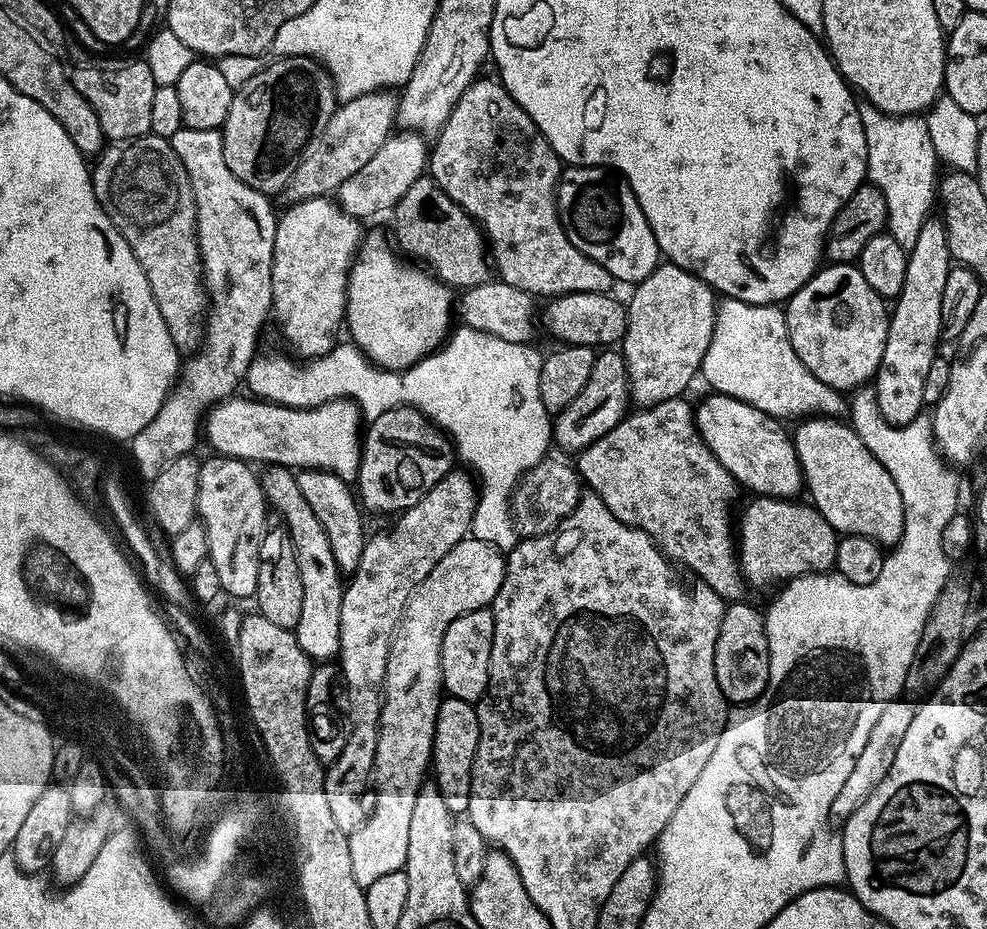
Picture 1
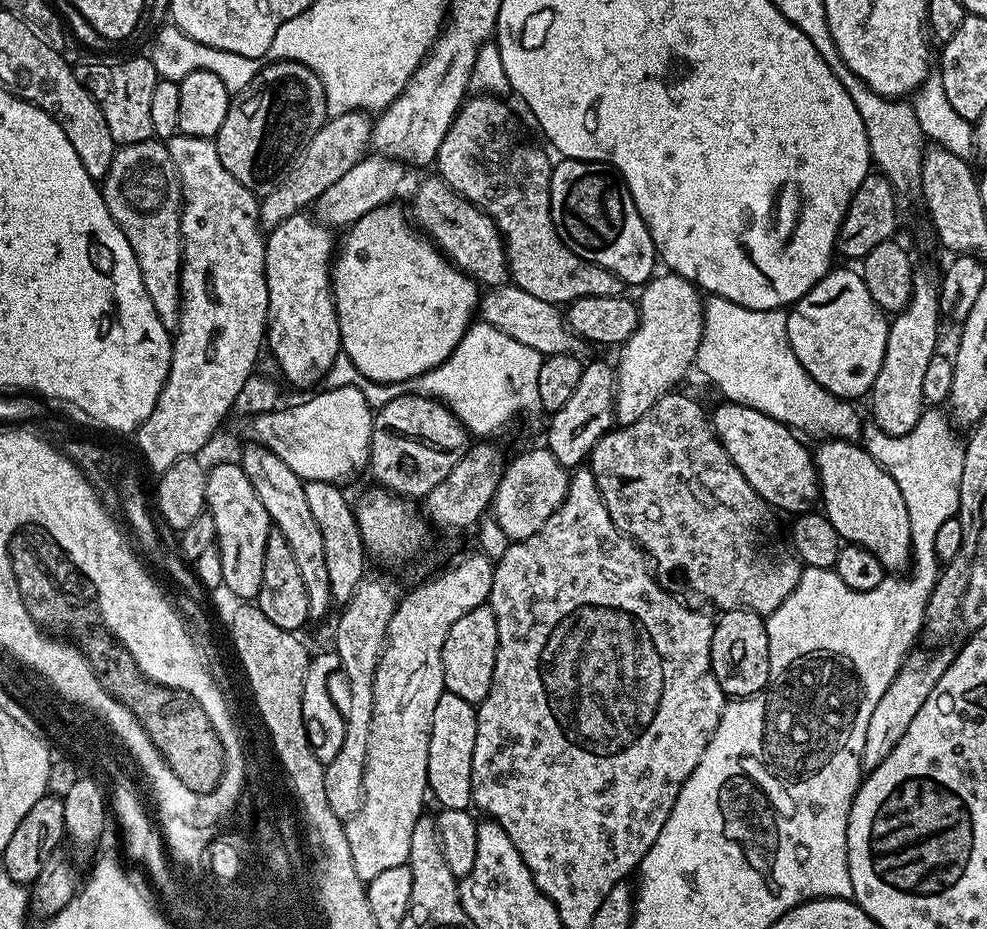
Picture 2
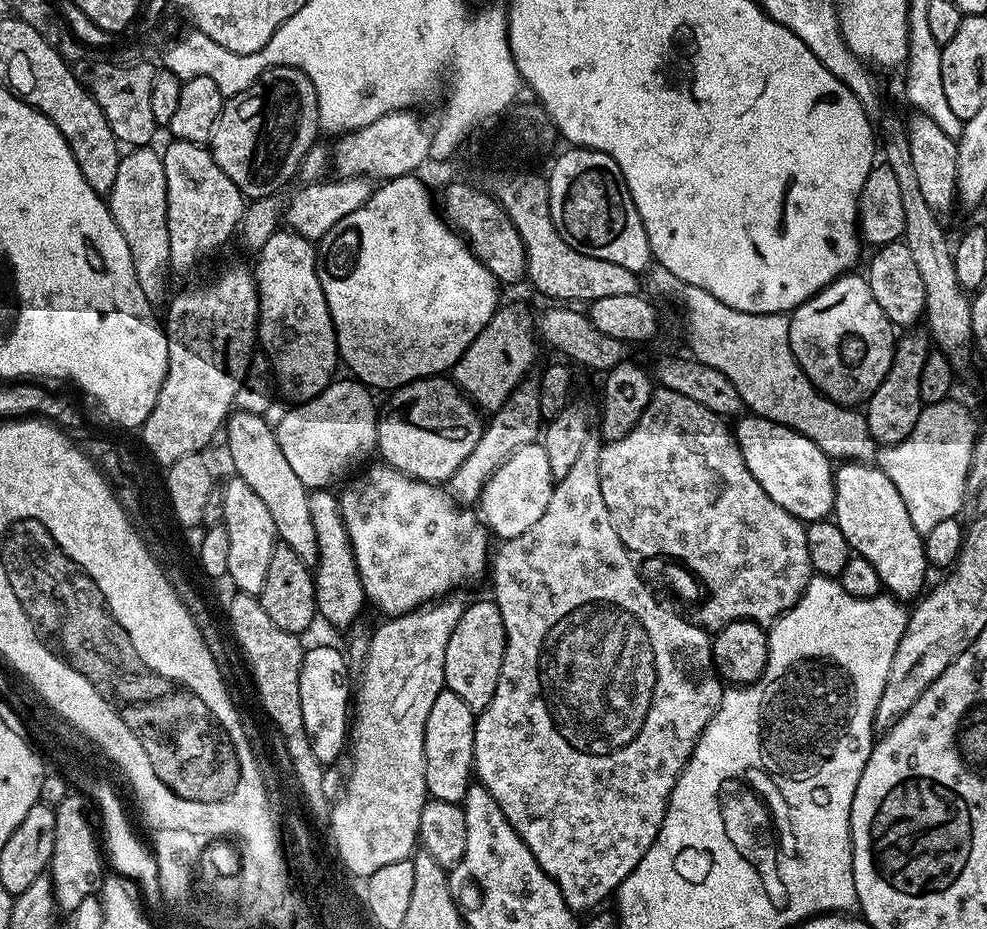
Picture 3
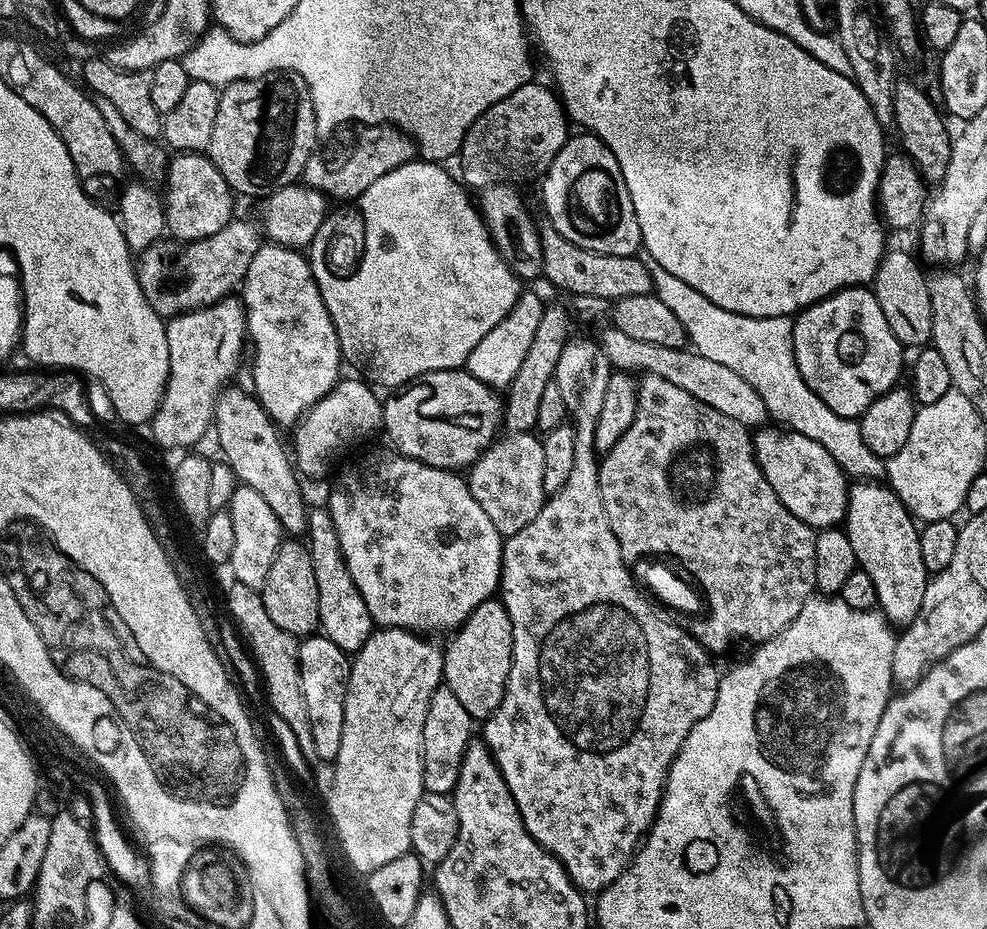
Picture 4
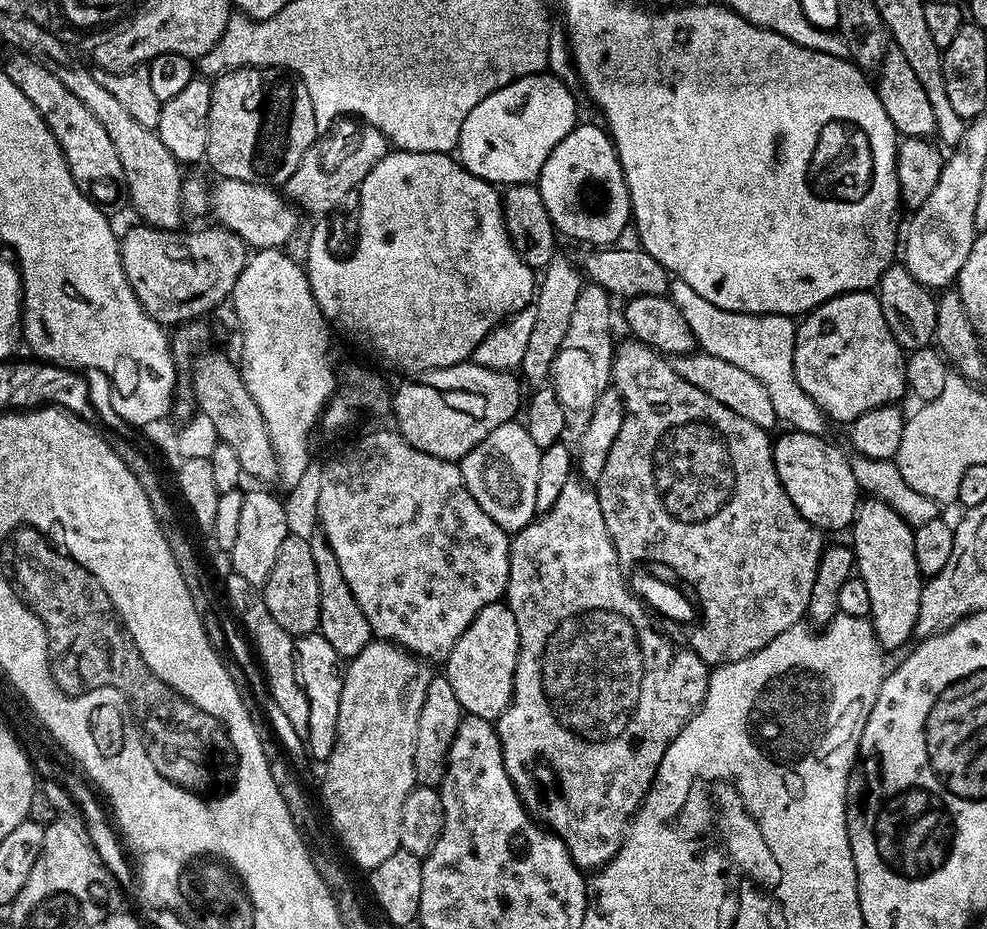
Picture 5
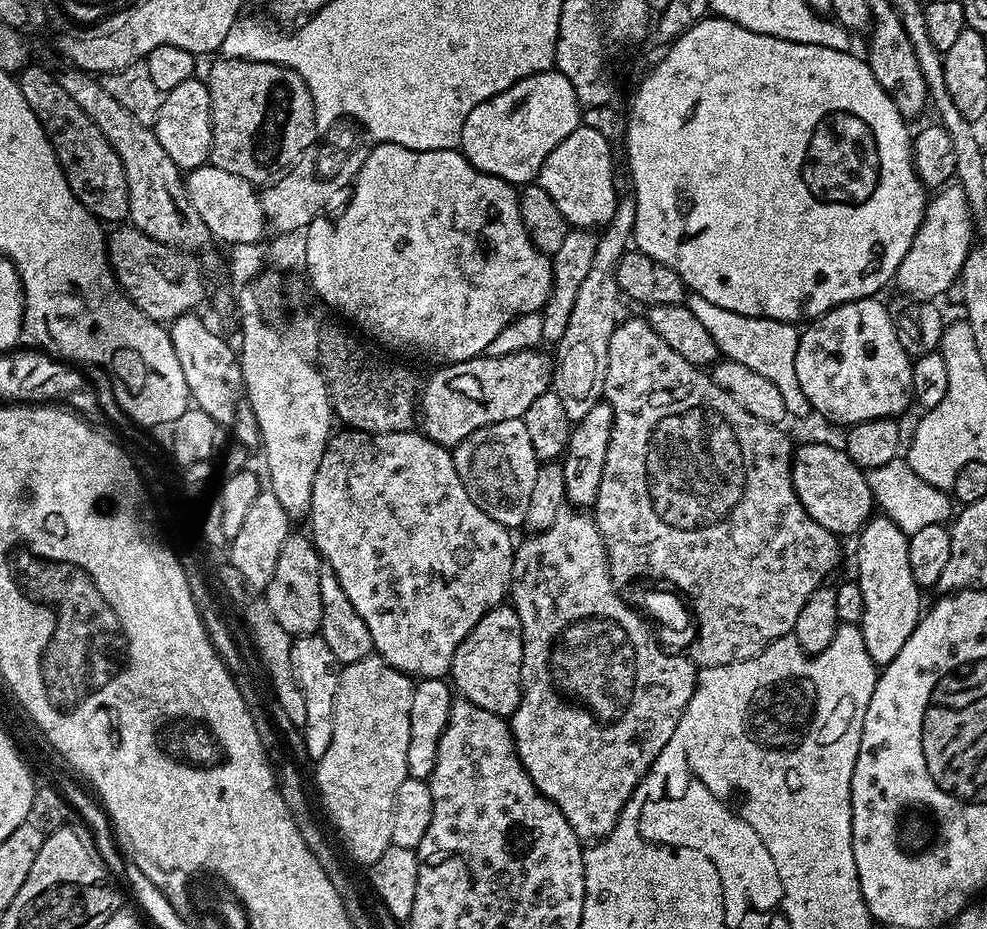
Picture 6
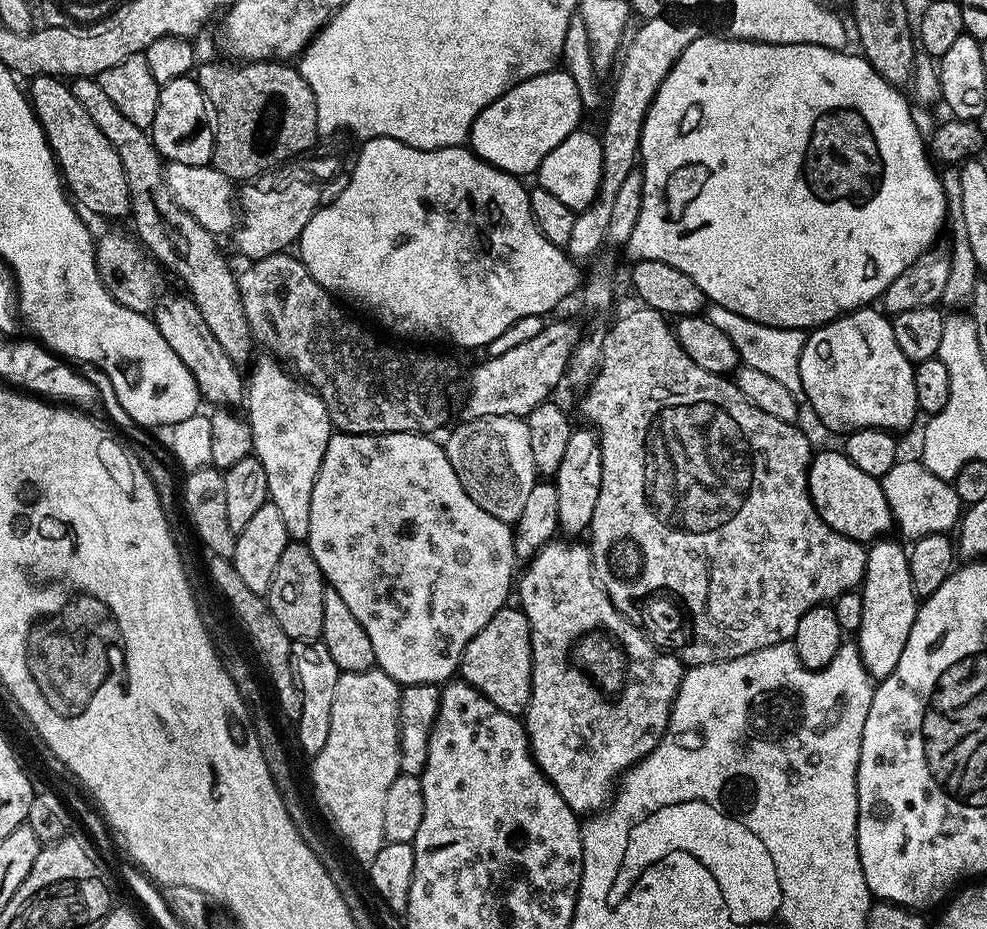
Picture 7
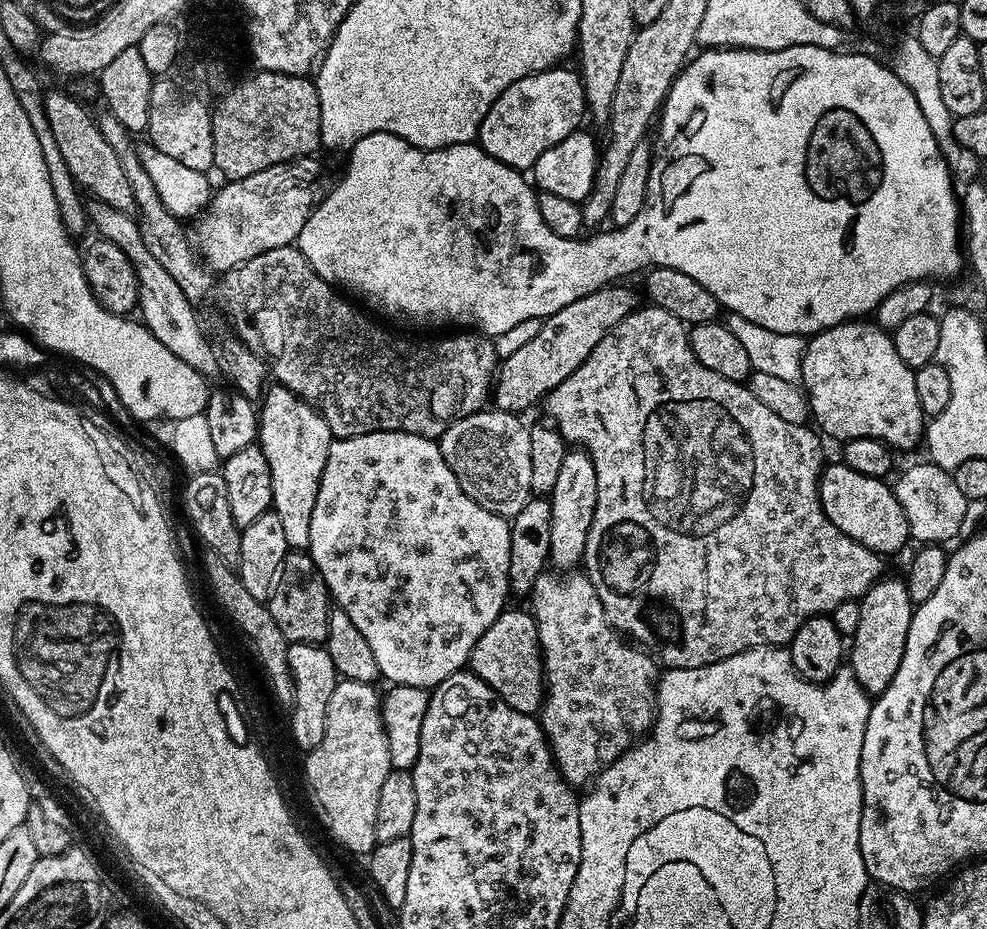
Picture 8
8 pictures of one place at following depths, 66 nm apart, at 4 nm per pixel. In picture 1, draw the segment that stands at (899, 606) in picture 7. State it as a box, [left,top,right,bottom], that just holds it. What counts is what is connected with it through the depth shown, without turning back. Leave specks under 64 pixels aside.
[792,415,906,546]

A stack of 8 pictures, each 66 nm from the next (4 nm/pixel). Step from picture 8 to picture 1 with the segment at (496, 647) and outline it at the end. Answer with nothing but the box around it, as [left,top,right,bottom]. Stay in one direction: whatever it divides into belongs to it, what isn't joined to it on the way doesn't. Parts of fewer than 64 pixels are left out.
[440,607,494,704]

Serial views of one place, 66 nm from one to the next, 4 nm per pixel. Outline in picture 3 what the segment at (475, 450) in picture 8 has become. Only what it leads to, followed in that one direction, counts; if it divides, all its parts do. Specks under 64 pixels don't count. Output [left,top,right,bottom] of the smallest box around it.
[479,443,554,541]

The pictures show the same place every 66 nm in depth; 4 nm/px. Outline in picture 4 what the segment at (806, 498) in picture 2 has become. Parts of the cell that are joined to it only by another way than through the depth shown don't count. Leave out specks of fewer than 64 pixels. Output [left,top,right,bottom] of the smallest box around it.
[752,426,850,530]

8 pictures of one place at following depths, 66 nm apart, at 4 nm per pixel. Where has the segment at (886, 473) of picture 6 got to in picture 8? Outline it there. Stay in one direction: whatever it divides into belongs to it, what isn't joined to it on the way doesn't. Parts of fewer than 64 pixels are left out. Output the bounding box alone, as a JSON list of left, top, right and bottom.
[894,462,970,545]

